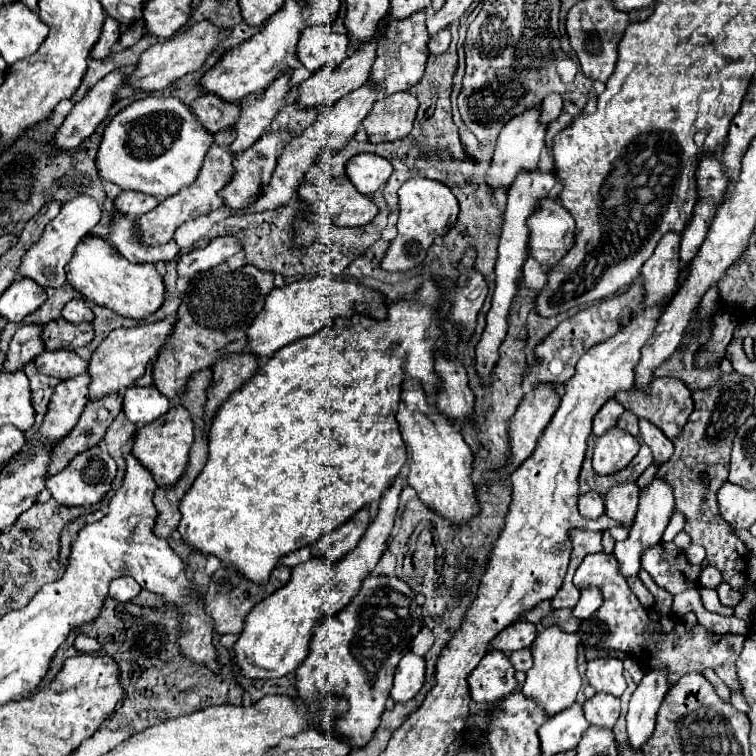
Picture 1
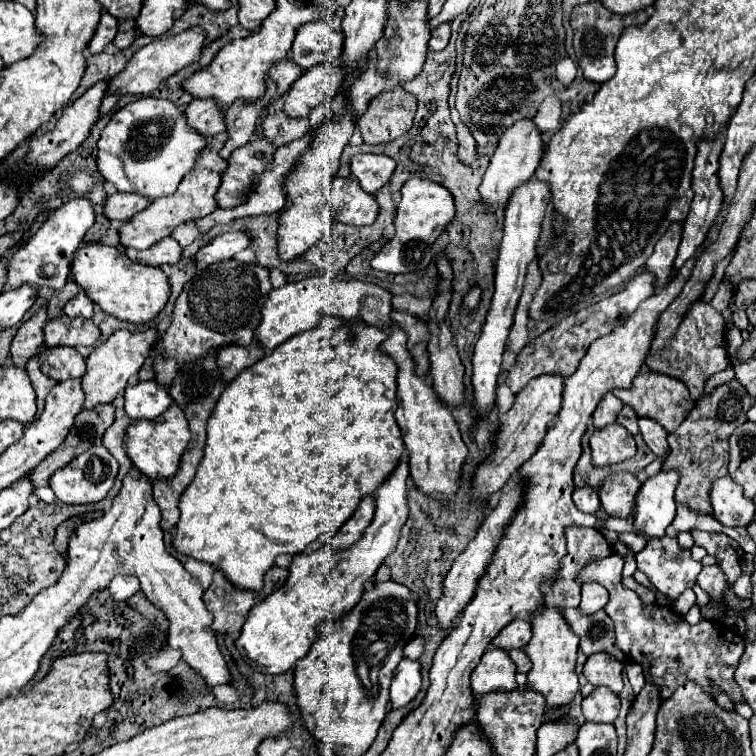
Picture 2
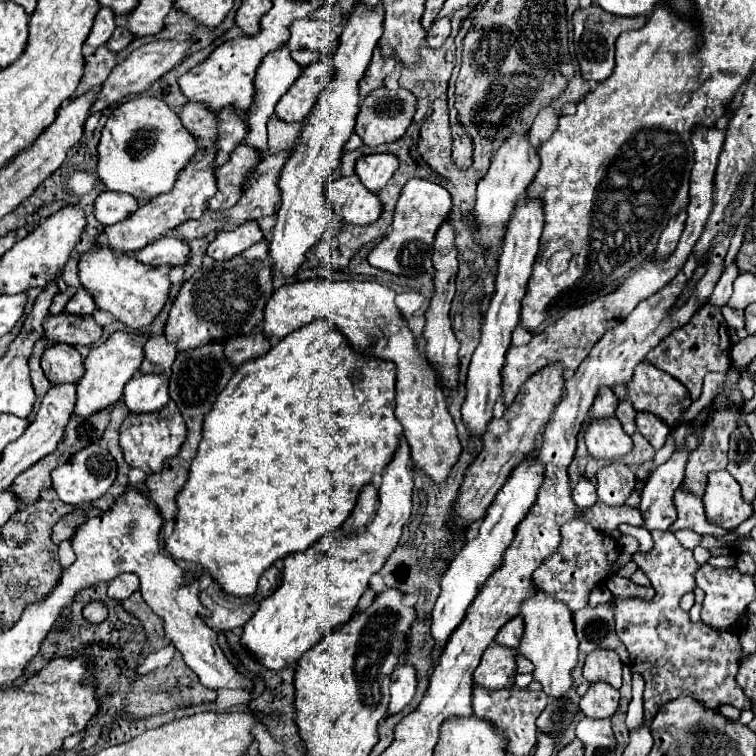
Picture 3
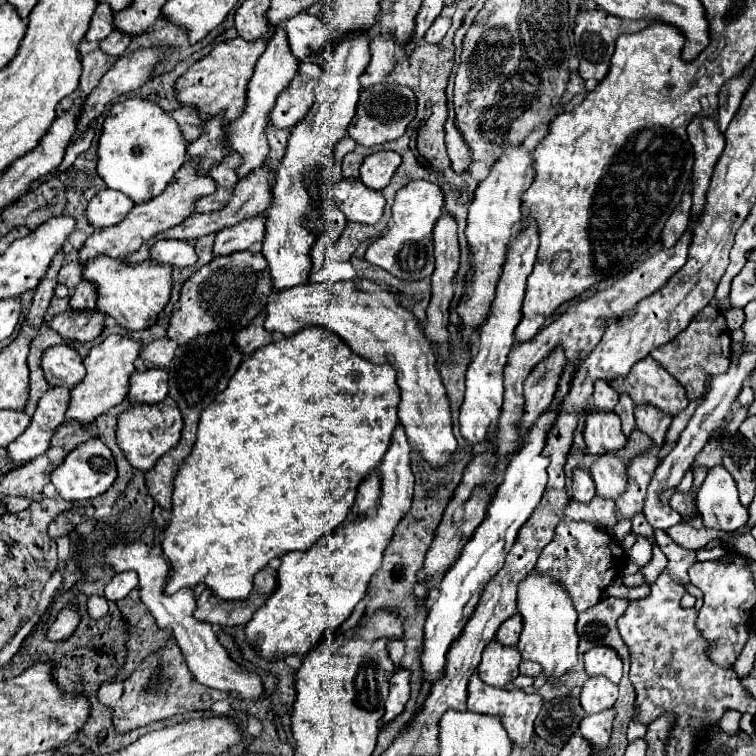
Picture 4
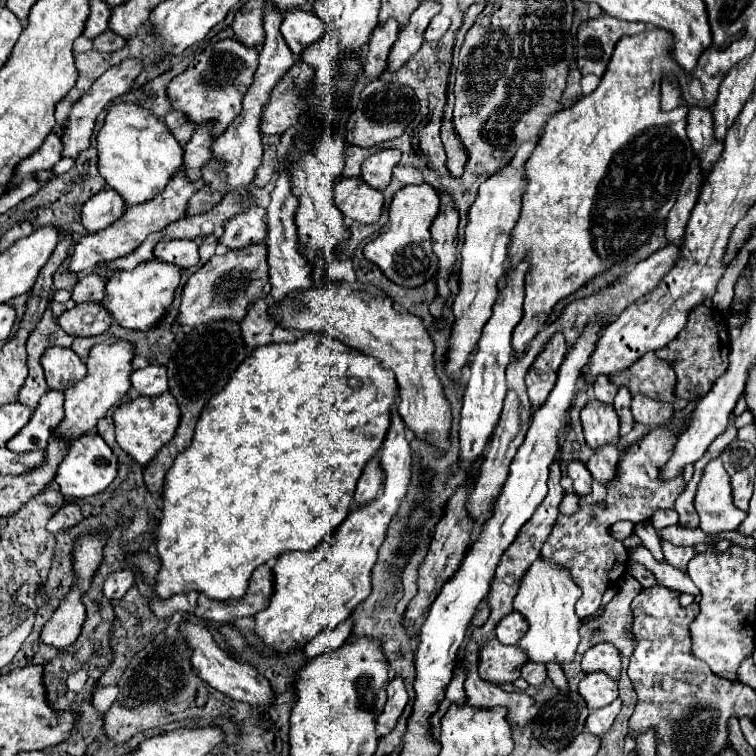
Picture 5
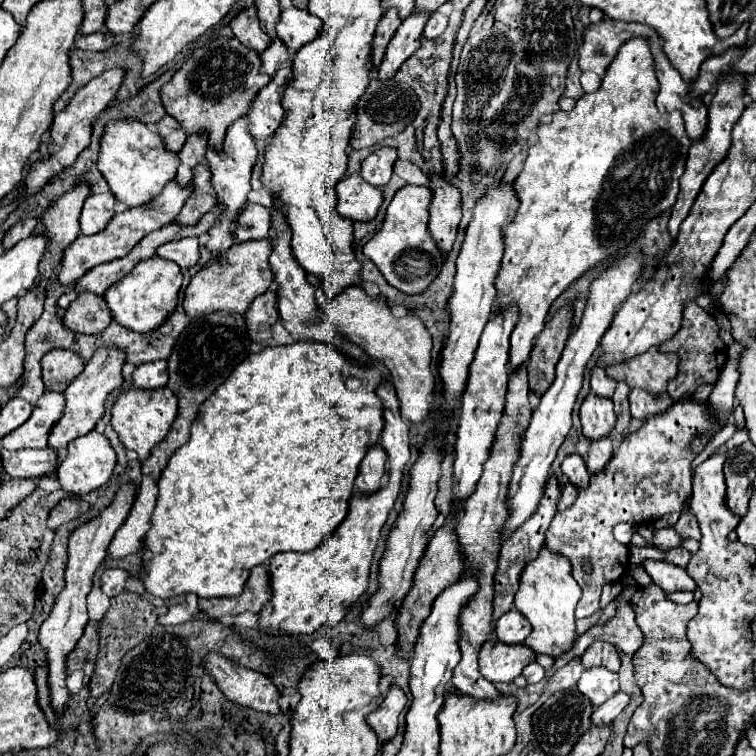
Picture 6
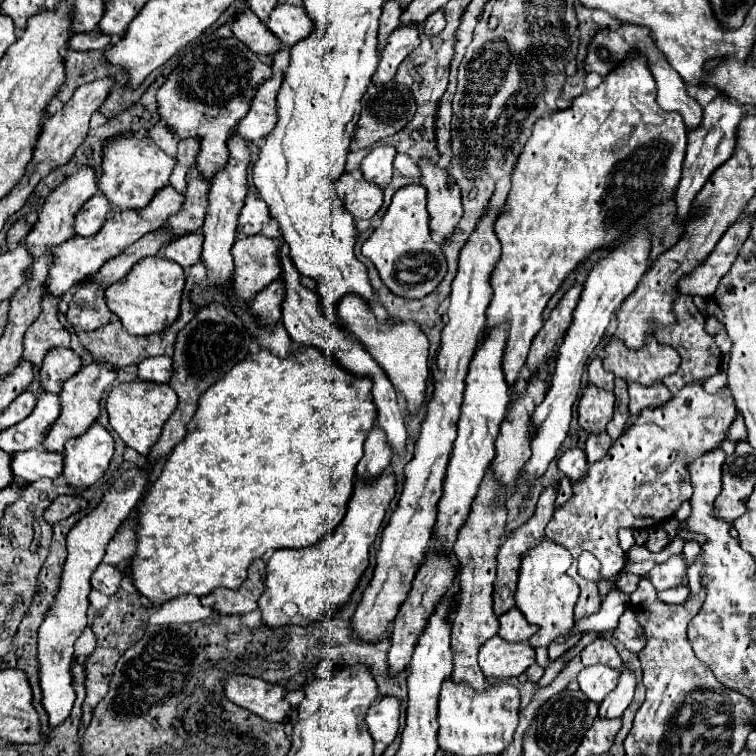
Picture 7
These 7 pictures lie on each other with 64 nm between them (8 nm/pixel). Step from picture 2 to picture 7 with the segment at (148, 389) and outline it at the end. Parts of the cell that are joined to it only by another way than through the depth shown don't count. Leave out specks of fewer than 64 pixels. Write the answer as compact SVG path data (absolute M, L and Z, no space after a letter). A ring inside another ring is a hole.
M150 356L138 364L138 378L148 382L168 382L172 376L170 356Z

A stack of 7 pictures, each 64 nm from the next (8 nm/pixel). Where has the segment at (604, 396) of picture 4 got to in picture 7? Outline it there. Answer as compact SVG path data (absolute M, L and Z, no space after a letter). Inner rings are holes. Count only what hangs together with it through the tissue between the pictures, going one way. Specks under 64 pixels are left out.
M592 358L588 362L588 376L590 376L590 382L596 384L598 388L604 388L604 390L612 390L614 388L614 374L604 370L600 358Z

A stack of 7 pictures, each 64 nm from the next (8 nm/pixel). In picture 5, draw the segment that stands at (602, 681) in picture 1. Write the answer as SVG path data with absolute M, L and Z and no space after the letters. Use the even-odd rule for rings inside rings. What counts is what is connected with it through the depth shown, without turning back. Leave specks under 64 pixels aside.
M602 642L586 650L582 656L582 668L584 672L606 672L614 680L620 678L620 652L614 644Z

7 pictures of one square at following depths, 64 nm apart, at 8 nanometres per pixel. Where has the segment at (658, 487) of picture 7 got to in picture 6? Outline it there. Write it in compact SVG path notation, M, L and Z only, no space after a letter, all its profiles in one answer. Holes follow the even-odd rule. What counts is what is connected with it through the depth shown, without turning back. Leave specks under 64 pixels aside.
M692 394L676 400L666 412L648 416L636 432L626 434L624 440L620 442L618 450L614 450L612 460L604 466L604 470L590 476L588 488L578 488L576 502L570 508L566 508L554 516L550 528L546 530L546 546L552 550L558 550L560 554L570 558L572 576L582 588L582 598L576 606L576 618L588 618L588 616L596 614L600 610L602 584L616 582L620 576L626 574L628 548L622 546L620 542L616 542L616 538L612 534L614 526L620 522L628 522L634 526L642 526L646 522L652 524L660 516L666 516L670 512L680 512L684 500L688 500L692 494L692 474L688 474L688 470L692 468L692 460L698 456L688 446L696 436L712 438L714 434L718 434L724 428L724 424L726 424L724 418L714 416L710 412L710 408L706 406L706 402L696 402ZM586 558L590 558L590 562L592 562L590 574L586 574L582 570L582 564Z

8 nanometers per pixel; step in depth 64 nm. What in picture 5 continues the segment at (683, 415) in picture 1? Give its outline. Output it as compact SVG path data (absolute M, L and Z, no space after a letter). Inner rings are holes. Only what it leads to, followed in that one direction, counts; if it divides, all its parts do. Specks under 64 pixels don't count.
M654 352L644 354L640 360L636 360L636 364L628 366L626 370L612 374L610 380L616 386L626 386L632 394L644 394L658 402L680 404L680 400L674 398L676 374L670 362L654 356Z

